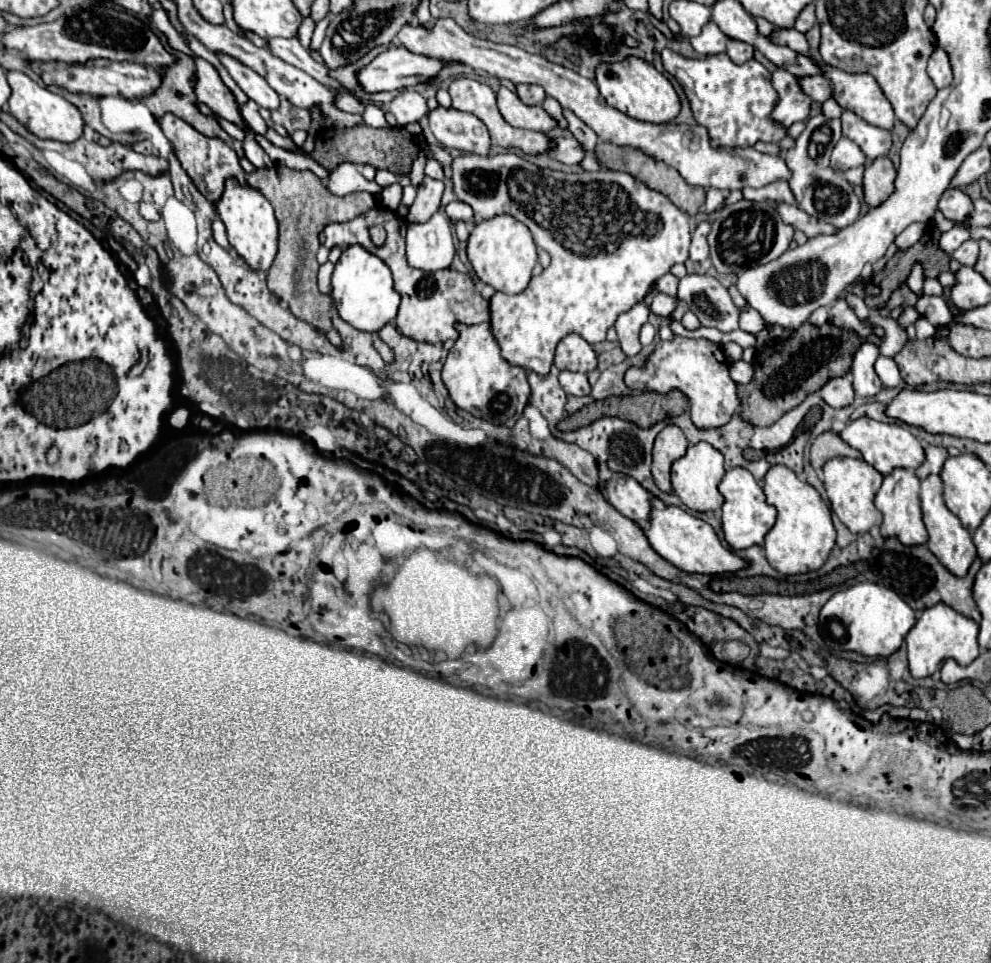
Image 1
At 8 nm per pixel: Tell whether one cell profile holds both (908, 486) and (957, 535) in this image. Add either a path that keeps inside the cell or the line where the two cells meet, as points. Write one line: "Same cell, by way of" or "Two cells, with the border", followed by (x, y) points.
Two cells, with the border (920, 481), (920, 503), (922, 508), (922, 519), (925, 523), (929, 535), (929, 539), (926, 545)

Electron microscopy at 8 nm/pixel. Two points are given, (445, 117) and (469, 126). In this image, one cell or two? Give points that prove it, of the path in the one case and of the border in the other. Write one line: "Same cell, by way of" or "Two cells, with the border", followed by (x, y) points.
Same cell, by way of (468, 125)

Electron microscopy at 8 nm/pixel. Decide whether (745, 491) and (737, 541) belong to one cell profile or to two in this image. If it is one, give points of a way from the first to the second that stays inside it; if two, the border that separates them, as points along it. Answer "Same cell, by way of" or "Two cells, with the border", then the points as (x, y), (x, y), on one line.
Same cell, by way of (741, 525), (733, 538)

